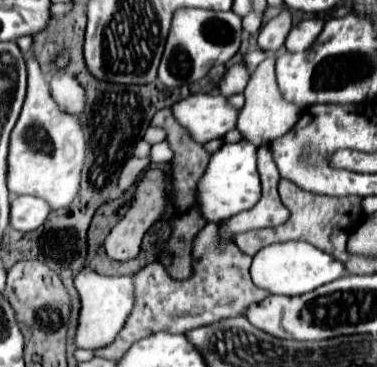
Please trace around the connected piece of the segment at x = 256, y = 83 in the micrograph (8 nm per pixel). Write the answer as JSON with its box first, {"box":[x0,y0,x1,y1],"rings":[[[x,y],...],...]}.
{"box":[237,56,300,146],"rings":[[[267,56],[253,72],[251,78],[243,90],[245,106],[239,112],[237,118],[237,130],[247,142],[253,142],[255,146],[265,146],[271,140],[286,134],[298,121],[300,110],[295,105],[286,101],[278,88],[275,78],[275,56]]]}

